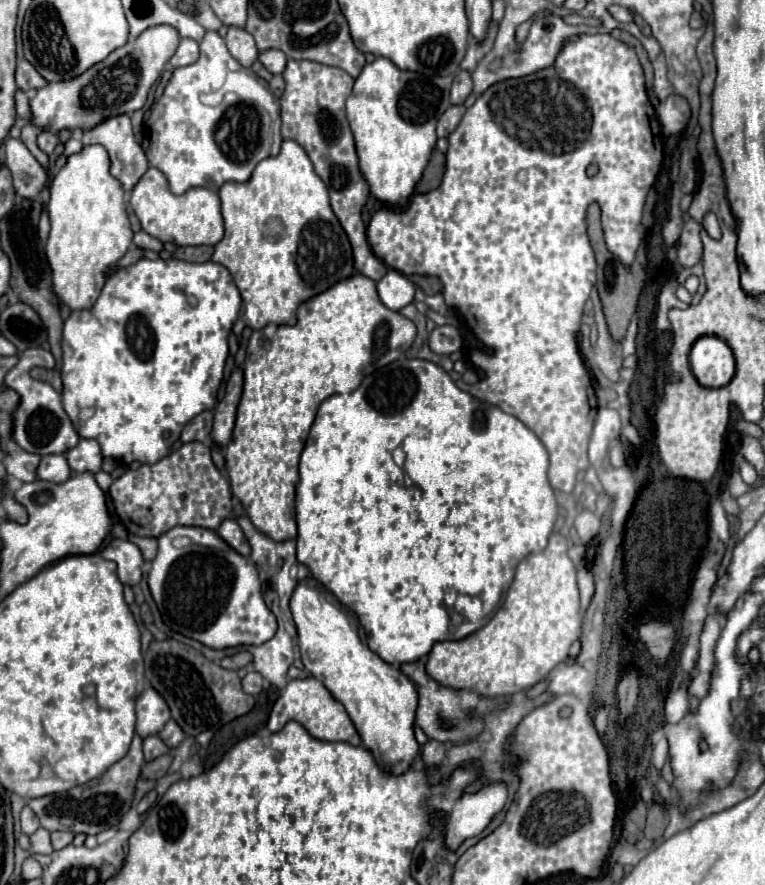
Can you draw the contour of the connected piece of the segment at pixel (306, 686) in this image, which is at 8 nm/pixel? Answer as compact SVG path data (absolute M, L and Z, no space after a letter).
M314 676L308 678L296 678L290 680L286 684L286 688L282 690L282 694L278 696L278 700L274 702L272 710L270 710L270 718L268 718L268 730L270 732L278 732L280 728L284 728L286 722L296 720L300 722L314 738L318 740L328 740L328 742L348 742L352 746L360 746L360 734L354 728L346 708L332 698L332 694L326 690L326 686L316 680Z

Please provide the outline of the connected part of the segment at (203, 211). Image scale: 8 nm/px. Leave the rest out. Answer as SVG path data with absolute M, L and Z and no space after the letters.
M148 168L132 190L130 206L142 222L142 230L160 242L174 242L176 246L216 246L224 236L224 222L220 214L220 198L208 188L192 188L176 196L168 188L166 176L158 168Z

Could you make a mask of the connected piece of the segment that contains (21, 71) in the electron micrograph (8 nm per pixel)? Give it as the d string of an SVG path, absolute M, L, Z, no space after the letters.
M20 60L18 68L16 68L16 86L24 92L32 90L32 88L44 88L48 82L36 72L36 68L32 68L32 64L28 64L28 60Z

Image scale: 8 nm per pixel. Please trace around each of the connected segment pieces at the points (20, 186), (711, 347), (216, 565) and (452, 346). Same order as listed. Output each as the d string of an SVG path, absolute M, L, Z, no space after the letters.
M22 140L6 142L6 166L14 178L14 190L26 200L36 200L46 184L46 172Z
M702 336L692 346L690 368L702 386L720 388L734 376L734 354L724 340L716 336Z
M176 526L172 530L168 530L166 534L162 534L158 538L158 554L156 558L152 560L152 566L150 566L150 574L148 574L148 586L150 586L150 592L152 592L152 598L154 602L158 604L158 610L162 612L162 618L166 622L168 628L172 628L174 632L180 632L188 638L194 638L210 648L228 648L228 646L240 646L240 644L264 644L264 640L270 640L276 632L276 618L274 614L266 608L264 600L262 600L262 588L260 588L260 578L258 578L258 570L254 566L254 562L250 564L242 554L238 554L234 548L230 548L218 534L216 530L210 530L210 528L196 528L196 526Z
M436 326L428 338L430 350L436 354L452 354L462 348L460 332L454 326Z

